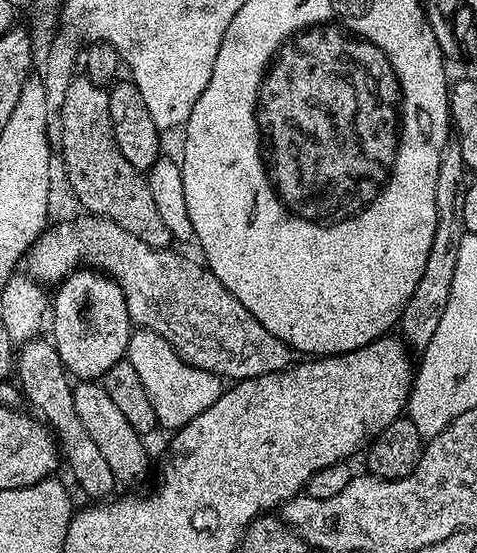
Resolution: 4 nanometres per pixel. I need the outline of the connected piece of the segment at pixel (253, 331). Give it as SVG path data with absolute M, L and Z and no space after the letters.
M80 216L71 222L56 222L44 230L30 247L25 265L28 266L26 269L31 278L40 284L58 284L74 270L80 269L81 264L106 274L121 288L125 304L129 308L129 316L136 327L157 332L157 336L165 339L184 362L217 374L220 379L256 378L269 372L286 370L292 365L291 347L261 328L261 324L247 311L245 304L241 304L237 296L233 296L233 292L229 292L229 288L225 288L225 284L221 284L221 280L217 280L217 276L213 276L206 265L198 261L195 263L193 259L186 258L183 254L174 254L173 251L171 248L145 244L145 240L137 240L133 232L113 224L107 218Z

